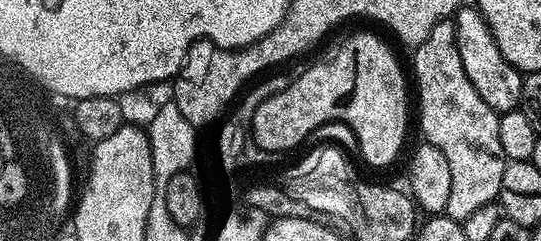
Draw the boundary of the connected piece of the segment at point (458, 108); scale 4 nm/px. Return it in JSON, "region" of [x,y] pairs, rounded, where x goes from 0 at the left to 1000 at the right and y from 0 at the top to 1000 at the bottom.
{"region":[[[837,87],[806,100],[791,166],[776,178],[763,224],[765,324],[773,336],[773,506],[787,568],[782,577],[793,602],[813,614],[813,631],[821,631],[828,664],[828,689],[835,697],[835,797],[828,813],[821,888],[823,900],[854,925],[860,905],[872,896],[872,880],[880,880],[880,863],[895,863],[895,846],[915,834],[926,809],[932,697],[939,664],[928,643],[924,614],[924,477],[902,448],[895,415],[887,415],[887,382],[880,382],[880,365],[872,365],[872,332],[865,332],[858,266],[850,249]]]}

